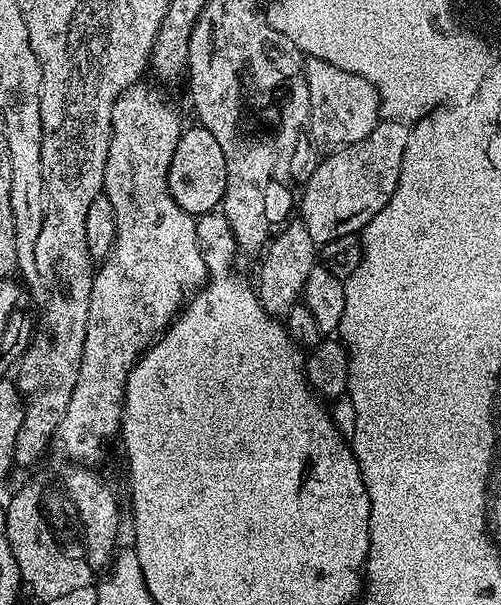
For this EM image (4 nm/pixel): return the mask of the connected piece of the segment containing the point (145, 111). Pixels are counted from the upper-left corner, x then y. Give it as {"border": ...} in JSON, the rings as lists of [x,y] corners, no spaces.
{"border":[[[138,81],[133,86],[127,88],[124,93],[115,101],[115,109],[111,113],[113,122],[113,132],[111,133],[111,145],[107,153],[107,165],[105,166],[105,185],[103,193],[111,201],[113,210],[113,220],[117,228],[113,238],[113,247],[109,250],[108,255],[100,260],[93,276],[91,285],[91,305],[87,309],[87,337],[83,341],[83,361],[79,369],[79,377],[75,381],[75,389],[71,393],[71,401],[67,401],[67,413],[63,413],[63,421],[59,421],[57,433],[55,436],[56,446],[61,446],[61,451],[66,455],[66,460],[74,464],[97,465],[105,455],[105,446],[114,438],[118,438],[121,429],[121,408],[125,405],[125,382],[131,373],[131,369],[137,364],[138,359],[164,335],[165,330],[169,328],[170,323],[181,313],[182,307],[186,302],[193,298],[207,282],[207,268],[205,266],[205,257],[202,252],[199,241],[197,240],[197,219],[188,215],[179,205],[175,203],[175,197],[171,197],[169,192],[169,182],[167,173],[171,165],[171,157],[175,153],[175,145],[179,143],[179,137],[183,130],[181,115],[161,96],[161,91],[157,87],[148,87],[145,81]]]}

